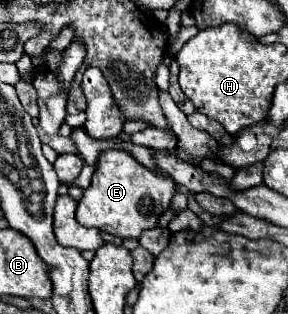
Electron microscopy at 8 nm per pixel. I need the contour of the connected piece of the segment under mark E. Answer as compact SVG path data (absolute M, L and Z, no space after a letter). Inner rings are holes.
M108 149L100 153L92 183L82 191L76 207L76 219L84 227L94 227L120 239L138 239L142 231L154 229L160 215L170 207L176 183L164 171L152 171L140 165L128 151Z

